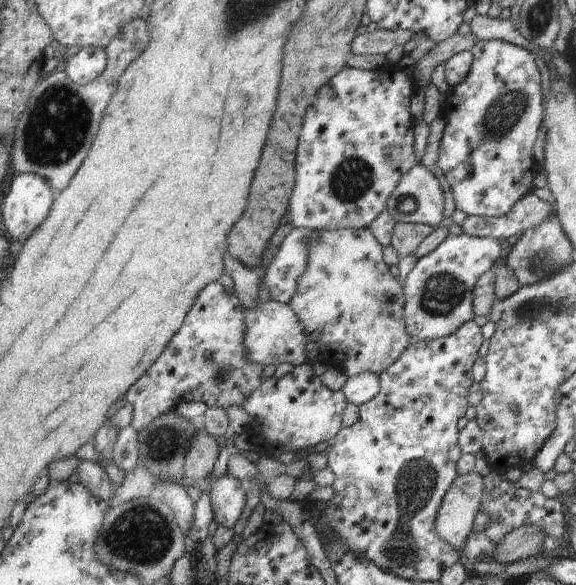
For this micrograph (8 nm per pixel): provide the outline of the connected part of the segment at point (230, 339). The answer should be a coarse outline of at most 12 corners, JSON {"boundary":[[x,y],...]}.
{"boundary":[[213,282],[127,391],[141,433],[181,402],[243,407],[266,380],[244,303]]}

